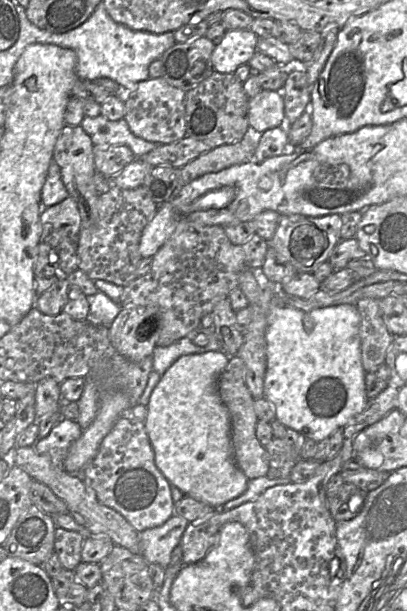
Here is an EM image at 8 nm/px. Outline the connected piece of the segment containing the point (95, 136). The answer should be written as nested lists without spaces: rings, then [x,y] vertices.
[[[102,115],[84,116],[80,126],[90,136],[94,146],[124,145],[133,152],[135,158],[142,157],[158,146],[133,134],[124,118],[109,120]]]

